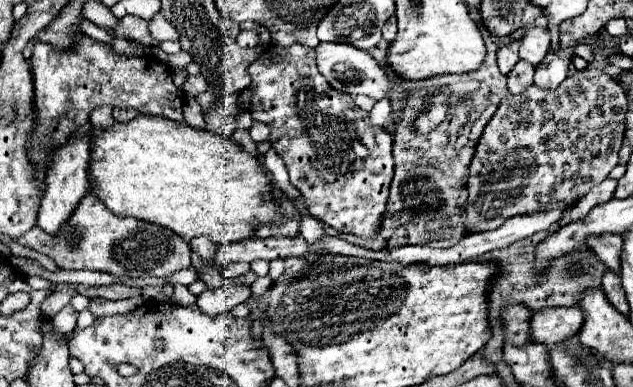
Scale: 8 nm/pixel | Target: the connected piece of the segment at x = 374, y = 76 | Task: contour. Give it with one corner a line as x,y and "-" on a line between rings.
320,43
316,47
316,61
318,61
320,73
338,91
344,91
350,95
368,95
374,101
380,101
390,91
390,83
388,83
386,73
366,51
360,51
356,47
348,47
346,43

